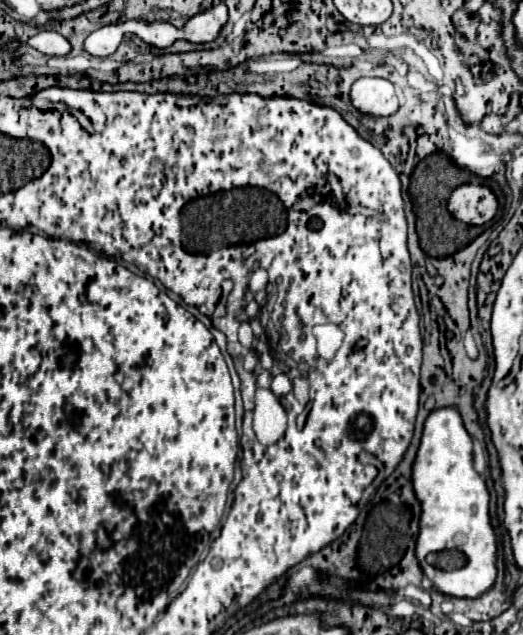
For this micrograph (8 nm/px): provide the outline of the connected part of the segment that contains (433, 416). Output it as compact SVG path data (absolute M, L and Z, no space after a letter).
M437 408L429 414L413 464L413 488L423 508L415 552L425 576L447 596L479 598L491 590L497 578L497 538L489 520L489 490L473 468L473 442L455 408Z

